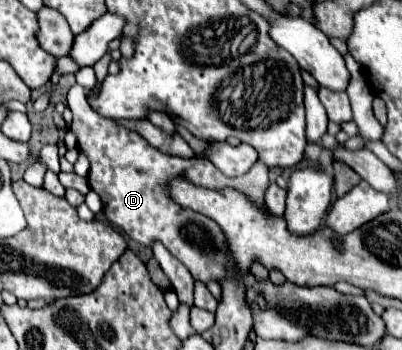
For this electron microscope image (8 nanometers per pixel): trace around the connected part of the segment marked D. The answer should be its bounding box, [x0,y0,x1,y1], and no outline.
[68,85,270,283]

